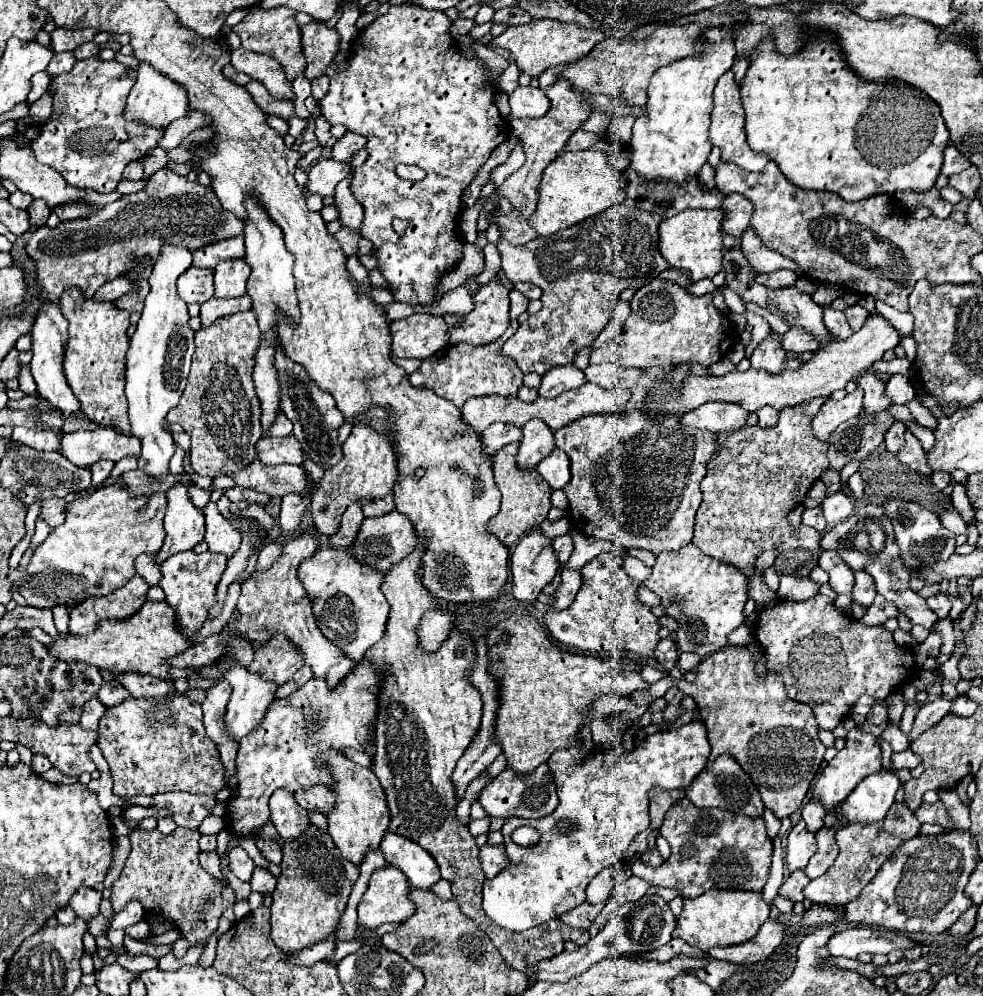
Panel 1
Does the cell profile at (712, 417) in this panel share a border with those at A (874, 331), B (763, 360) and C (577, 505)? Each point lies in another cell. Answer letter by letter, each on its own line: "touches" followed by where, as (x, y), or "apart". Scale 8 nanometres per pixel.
A: touches (718, 401)
B: apart
C: touches (693, 427)

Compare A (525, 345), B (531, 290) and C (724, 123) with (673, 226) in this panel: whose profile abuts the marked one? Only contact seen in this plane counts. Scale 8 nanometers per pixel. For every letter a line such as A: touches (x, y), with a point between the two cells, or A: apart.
A: touches (658, 245)
B: apart
C: apart

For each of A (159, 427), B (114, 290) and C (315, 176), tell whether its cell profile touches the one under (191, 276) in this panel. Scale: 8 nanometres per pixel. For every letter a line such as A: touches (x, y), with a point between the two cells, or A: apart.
A: touches (176, 286)
B: apart
C: apart

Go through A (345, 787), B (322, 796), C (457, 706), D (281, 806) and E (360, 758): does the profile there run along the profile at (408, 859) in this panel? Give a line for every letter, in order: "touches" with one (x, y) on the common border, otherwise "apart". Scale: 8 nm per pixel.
A: touches (383, 837)
B: apart
C: touches (419, 846)
D: apart
E: apart

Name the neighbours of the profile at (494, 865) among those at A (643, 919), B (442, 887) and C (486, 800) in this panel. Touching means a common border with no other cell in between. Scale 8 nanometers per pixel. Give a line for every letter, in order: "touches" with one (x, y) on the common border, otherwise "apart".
A: apart
B: apart
C: apart

